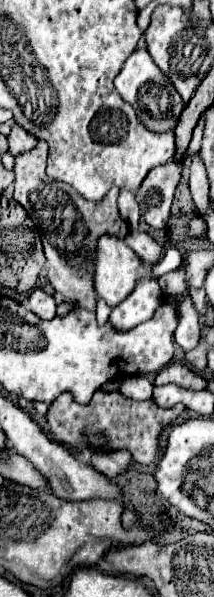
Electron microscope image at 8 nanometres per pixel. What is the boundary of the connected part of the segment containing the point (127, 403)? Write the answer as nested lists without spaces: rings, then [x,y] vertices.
[[[96,391],[88,405],[78,405],[70,393],[62,393],[50,407],[46,421],[50,425],[52,435],[66,447],[74,449],[98,449],[98,451],[114,451],[126,449],[134,457],[136,463],[148,465],[154,461],[158,451],[158,435],[164,425],[172,423],[184,411],[182,403],[174,407],[158,407],[152,399],[132,401],[122,397],[118,391],[102,393]]]

